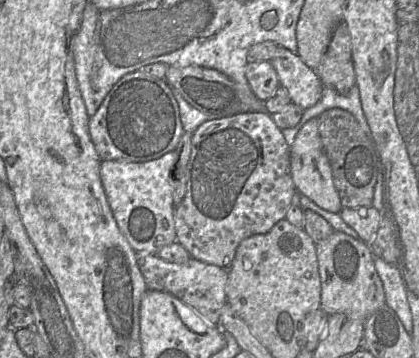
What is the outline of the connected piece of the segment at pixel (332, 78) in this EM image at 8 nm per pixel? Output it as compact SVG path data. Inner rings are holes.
M344 21L335 27L328 48L315 71L323 87L332 88L341 94L349 92L356 84L350 33Z

